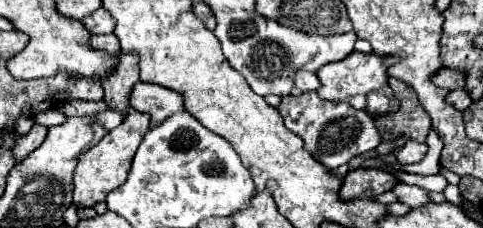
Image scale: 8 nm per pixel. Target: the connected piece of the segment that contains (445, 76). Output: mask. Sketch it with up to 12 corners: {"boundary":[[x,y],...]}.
{"boundary":[[444,67],[434,75],[434,83],[444,89],[466,85],[462,71]]}

